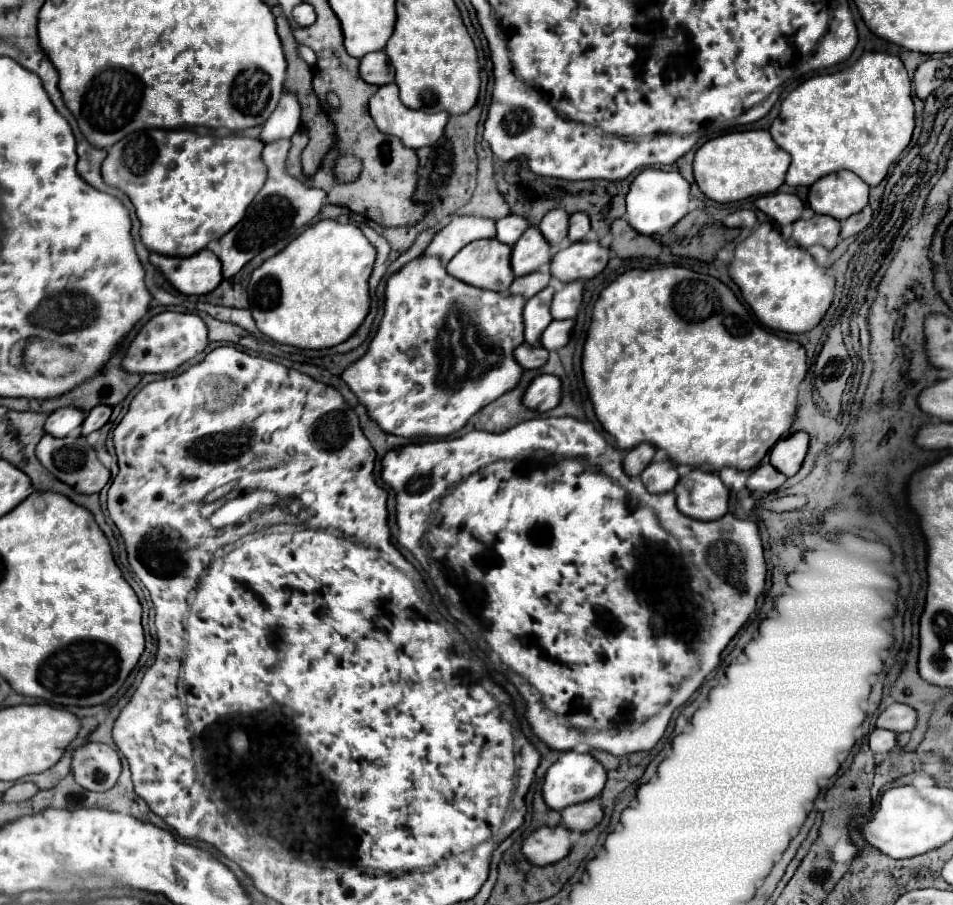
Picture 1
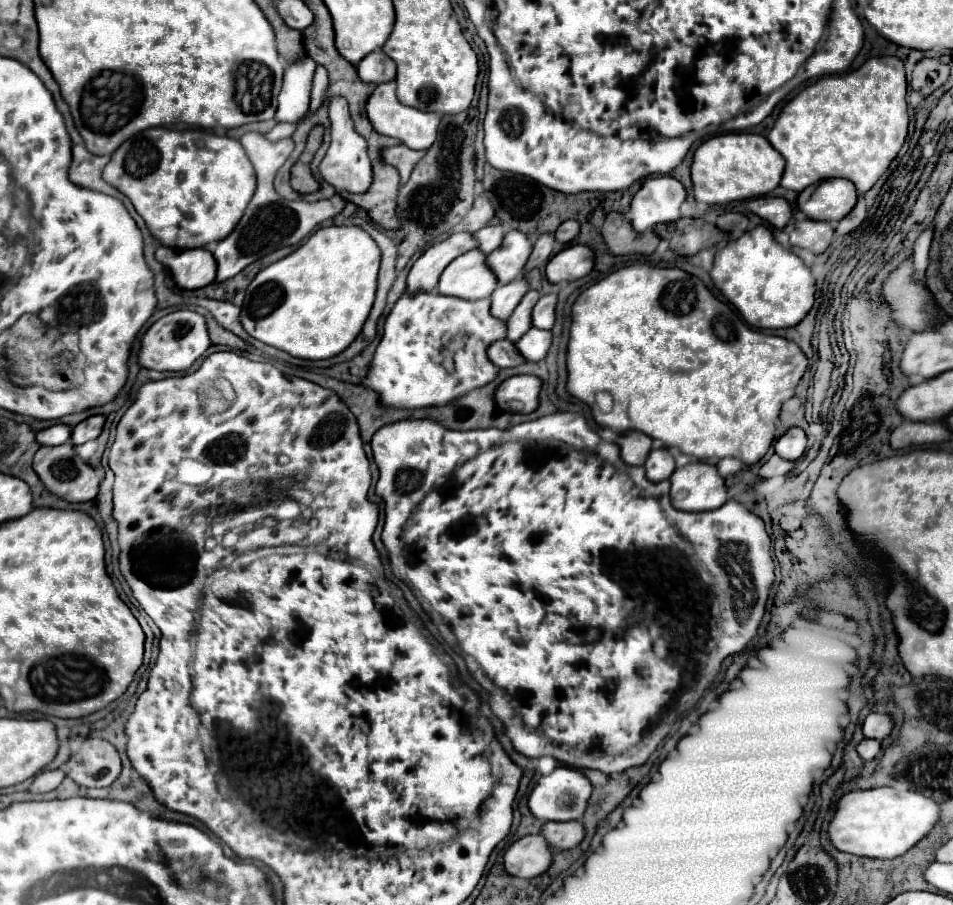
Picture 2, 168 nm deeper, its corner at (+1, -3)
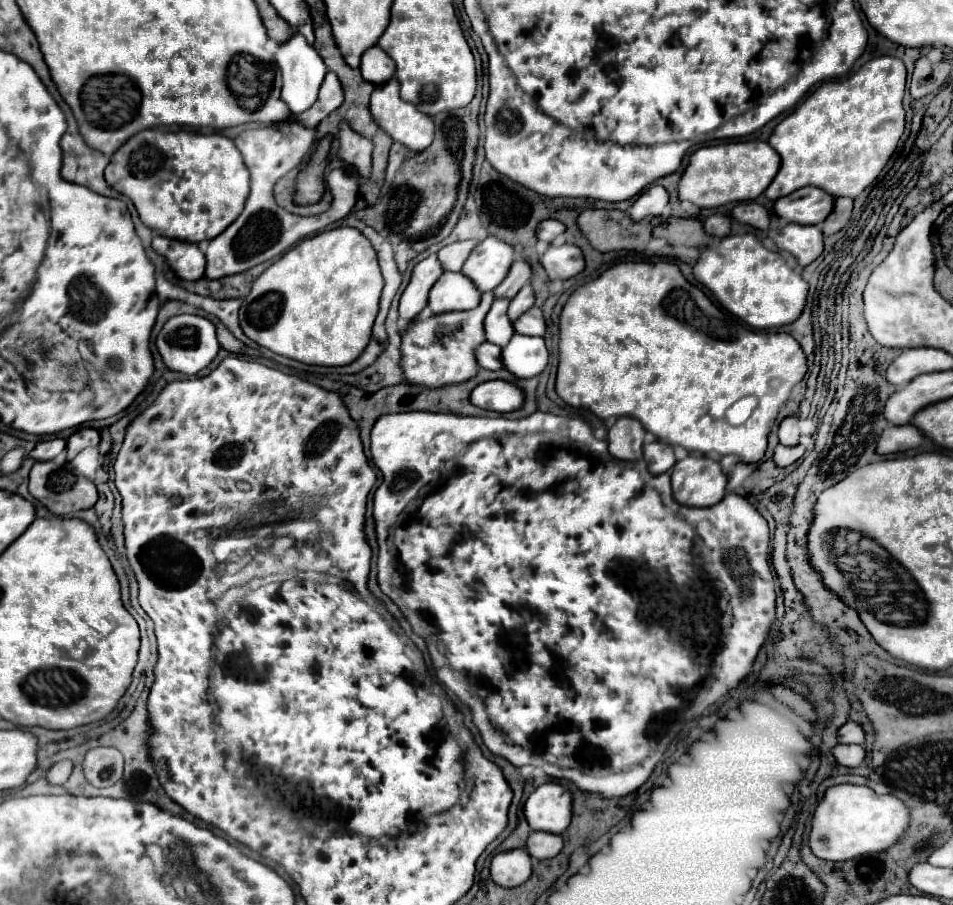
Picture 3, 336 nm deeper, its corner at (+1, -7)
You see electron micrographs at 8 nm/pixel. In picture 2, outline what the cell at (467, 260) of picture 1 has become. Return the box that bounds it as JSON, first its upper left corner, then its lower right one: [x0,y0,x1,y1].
[438,248,498,300]

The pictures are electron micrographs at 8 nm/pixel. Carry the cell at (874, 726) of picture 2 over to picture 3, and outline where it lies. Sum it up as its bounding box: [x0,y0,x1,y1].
[840,722,866,744]

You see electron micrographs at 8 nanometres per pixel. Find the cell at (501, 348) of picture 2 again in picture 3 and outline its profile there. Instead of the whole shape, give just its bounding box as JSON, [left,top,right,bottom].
[476,342,504,370]

